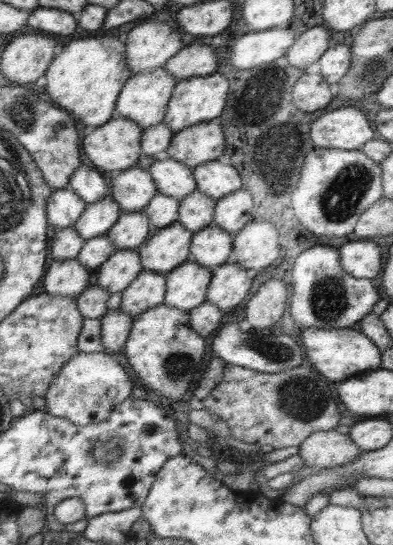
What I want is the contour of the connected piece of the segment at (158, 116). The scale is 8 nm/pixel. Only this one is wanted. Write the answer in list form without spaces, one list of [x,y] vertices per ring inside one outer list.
[[[164,67],[133,73],[120,91],[116,115],[131,119],[144,130],[158,125],[165,118],[177,82]]]

